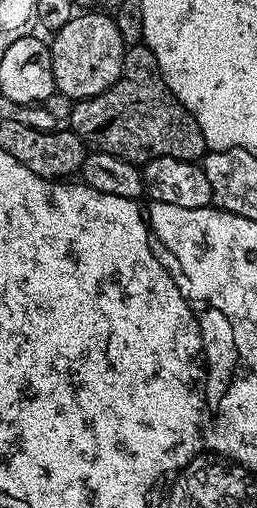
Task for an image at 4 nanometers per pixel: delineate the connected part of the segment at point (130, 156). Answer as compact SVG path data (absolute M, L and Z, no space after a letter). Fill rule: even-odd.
M129 46L124 56L124 76L93 99L77 102L72 108L71 130L89 148L105 155L143 165L149 159L177 159L192 165L206 155L202 129L194 117L170 93L156 71L156 62L146 46Z

